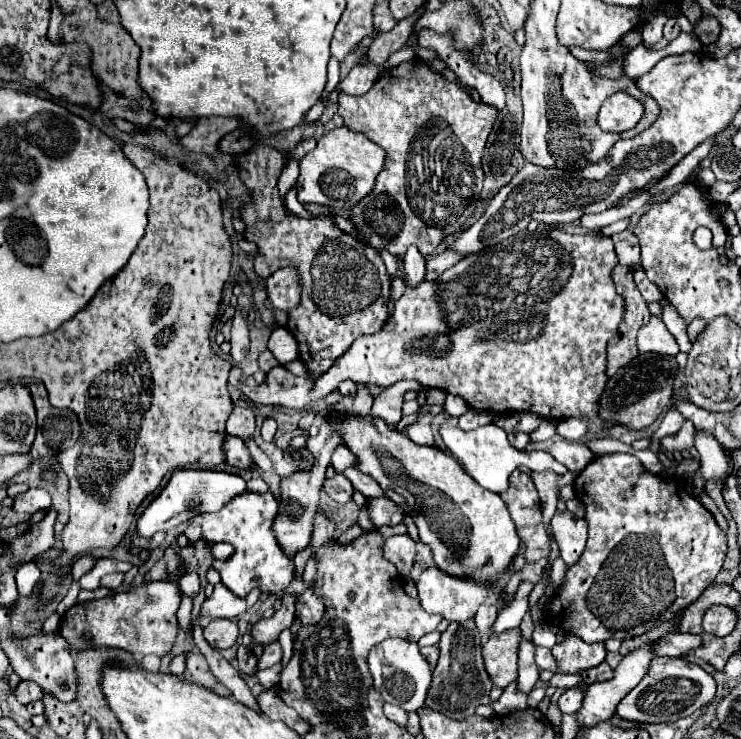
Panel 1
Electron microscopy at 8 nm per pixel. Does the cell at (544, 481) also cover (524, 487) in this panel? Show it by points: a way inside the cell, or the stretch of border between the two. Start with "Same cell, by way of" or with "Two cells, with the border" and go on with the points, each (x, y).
Two cells, with the border (530, 475), (533, 481), (535, 482), (535, 487), (538, 491), (542, 503), (543, 521), (544, 524), (546, 524)

